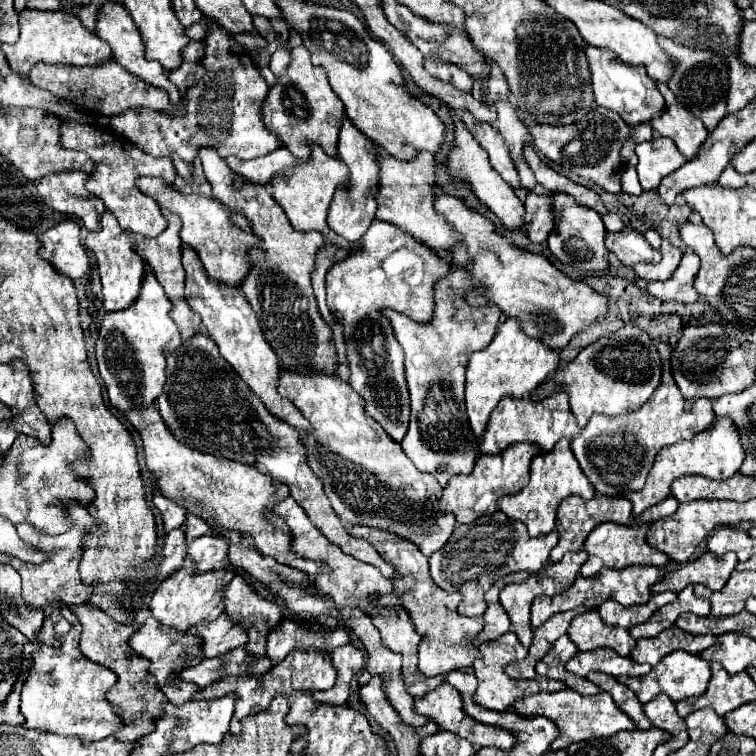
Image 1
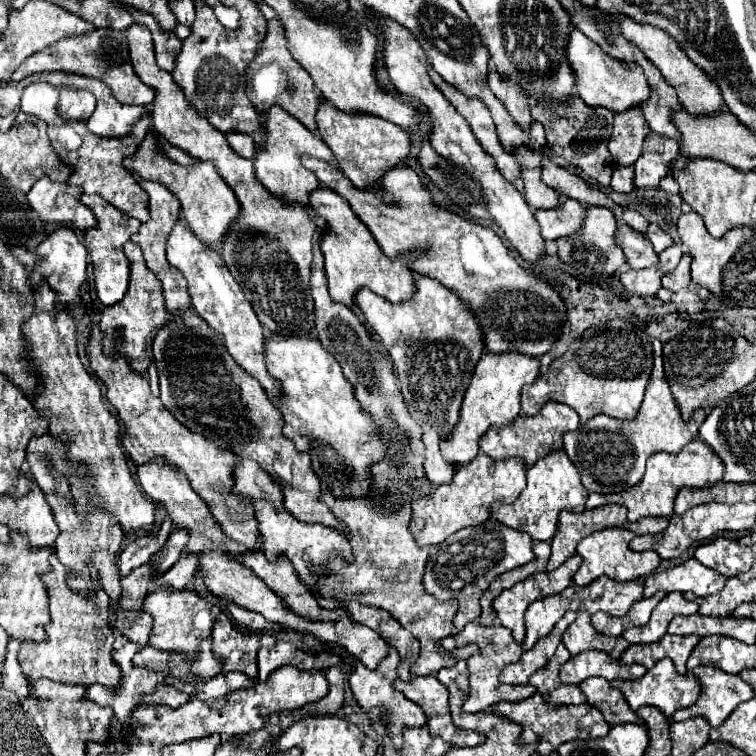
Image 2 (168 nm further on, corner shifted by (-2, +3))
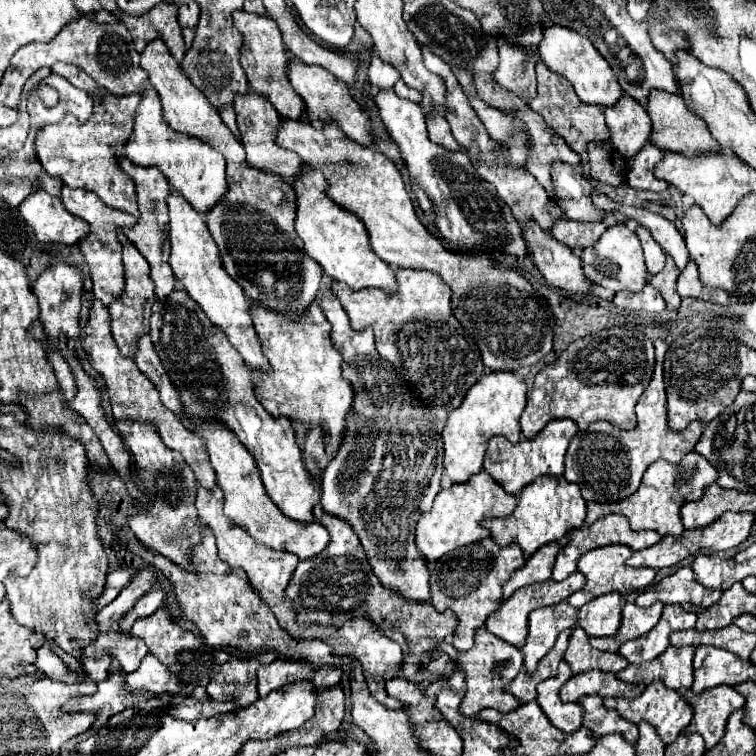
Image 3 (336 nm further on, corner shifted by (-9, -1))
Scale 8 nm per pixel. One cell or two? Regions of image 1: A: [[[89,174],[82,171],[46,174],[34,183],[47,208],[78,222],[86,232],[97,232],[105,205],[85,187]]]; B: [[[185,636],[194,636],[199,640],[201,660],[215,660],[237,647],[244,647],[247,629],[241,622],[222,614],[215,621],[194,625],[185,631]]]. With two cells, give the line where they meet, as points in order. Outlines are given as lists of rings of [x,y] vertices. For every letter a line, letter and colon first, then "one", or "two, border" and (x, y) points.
A: one
B: one

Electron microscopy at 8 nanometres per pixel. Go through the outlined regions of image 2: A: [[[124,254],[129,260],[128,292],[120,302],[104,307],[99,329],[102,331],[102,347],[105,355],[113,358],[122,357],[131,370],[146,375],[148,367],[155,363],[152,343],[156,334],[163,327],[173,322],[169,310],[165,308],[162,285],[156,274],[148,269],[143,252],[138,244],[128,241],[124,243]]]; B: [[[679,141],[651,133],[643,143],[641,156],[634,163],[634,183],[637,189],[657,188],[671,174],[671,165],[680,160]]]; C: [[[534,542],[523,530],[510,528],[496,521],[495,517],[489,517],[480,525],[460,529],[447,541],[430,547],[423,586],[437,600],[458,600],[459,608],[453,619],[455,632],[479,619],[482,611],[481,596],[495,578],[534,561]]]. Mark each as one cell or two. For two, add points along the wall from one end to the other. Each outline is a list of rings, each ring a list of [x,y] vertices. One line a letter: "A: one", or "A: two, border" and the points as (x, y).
A: one
B: one
C: one

